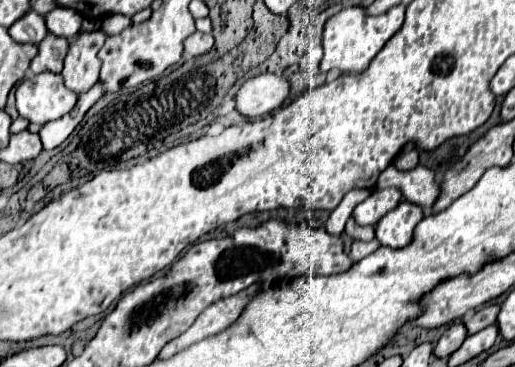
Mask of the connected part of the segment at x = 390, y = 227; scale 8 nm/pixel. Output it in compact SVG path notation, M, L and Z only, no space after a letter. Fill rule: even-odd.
M400 203L396 211L388 211L376 225L376 239L388 247L404 247L410 243L414 227L424 217L424 209L414 203Z

